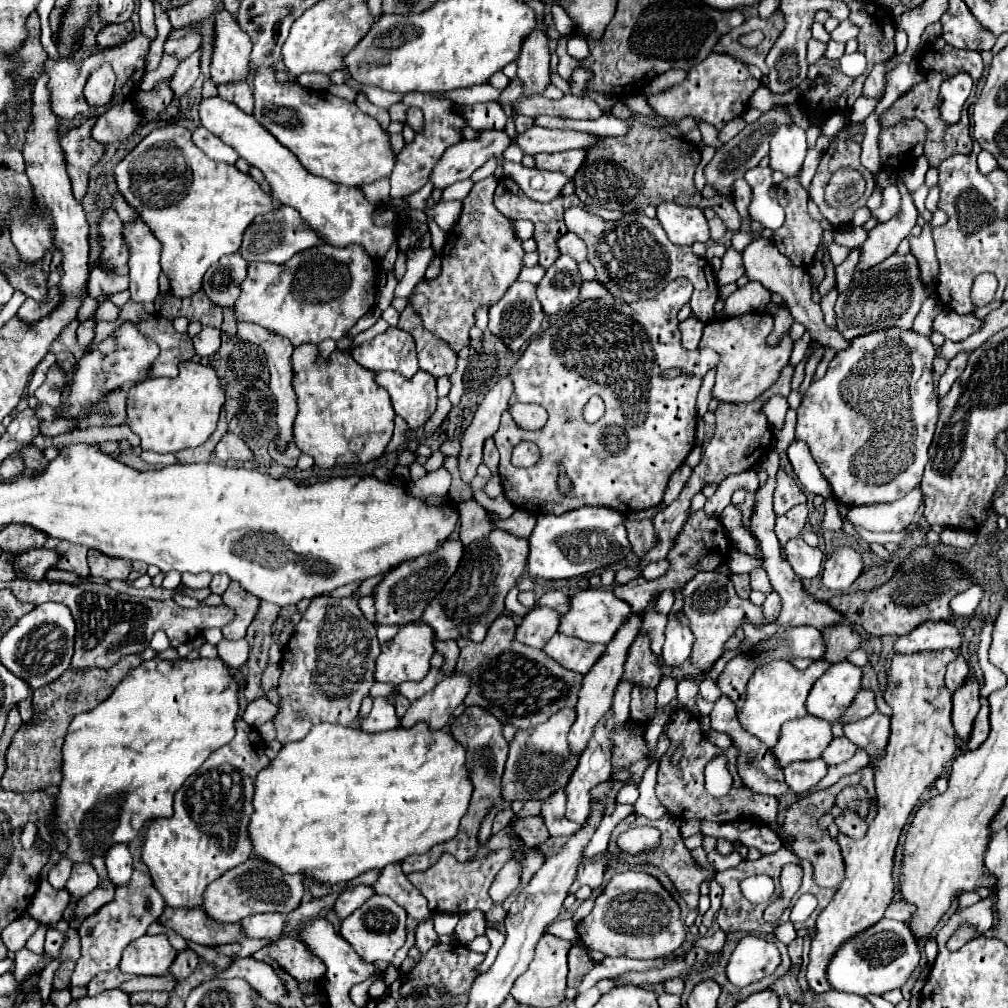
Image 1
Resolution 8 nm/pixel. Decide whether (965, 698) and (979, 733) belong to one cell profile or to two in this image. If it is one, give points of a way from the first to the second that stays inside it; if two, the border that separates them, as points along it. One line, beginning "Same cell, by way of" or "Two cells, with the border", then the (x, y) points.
Two cells, with the border (966, 741), (968, 740), (970, 732), (972, 731), (973, 721), (975, 720), (975, 717), (977, 716), (977, 713), (979, 712), (979, 709), (982, 706)

